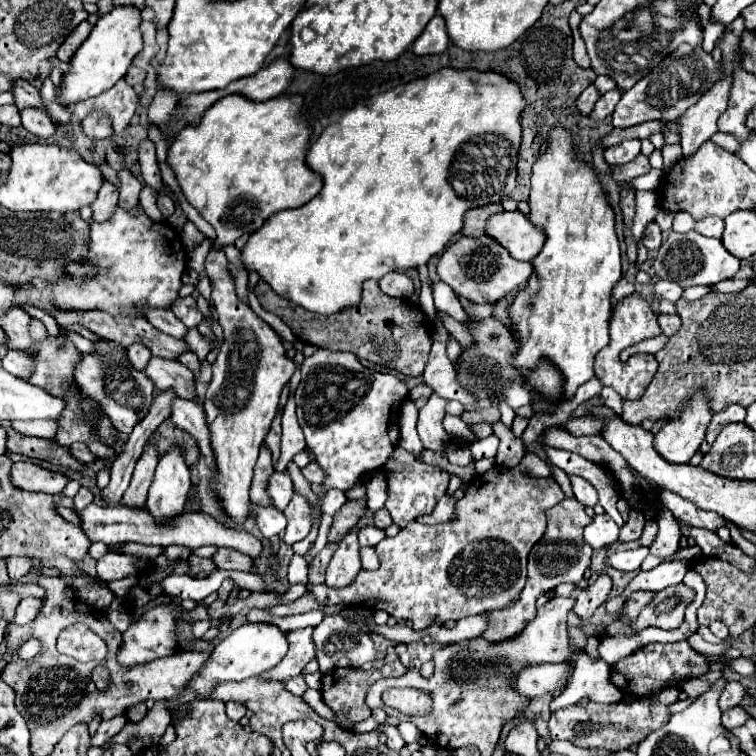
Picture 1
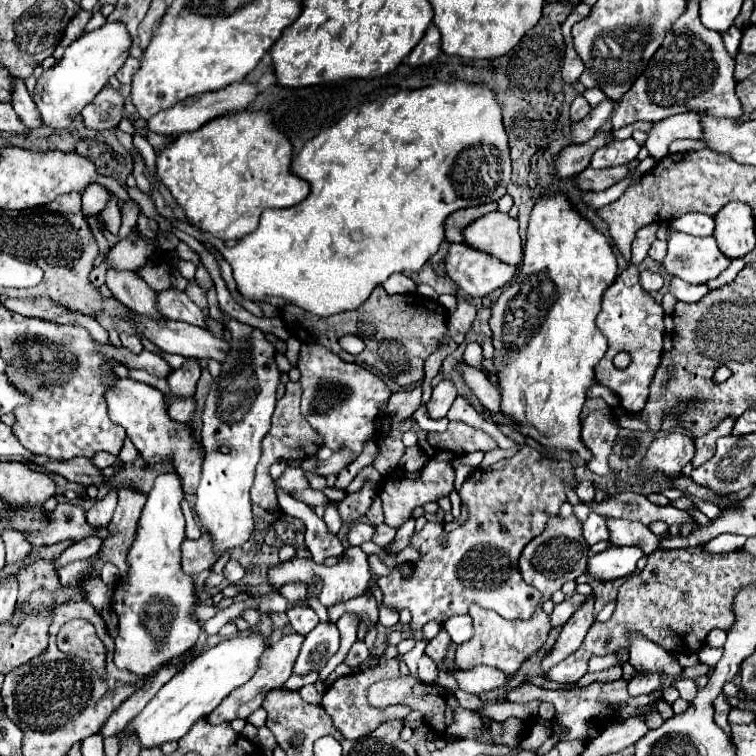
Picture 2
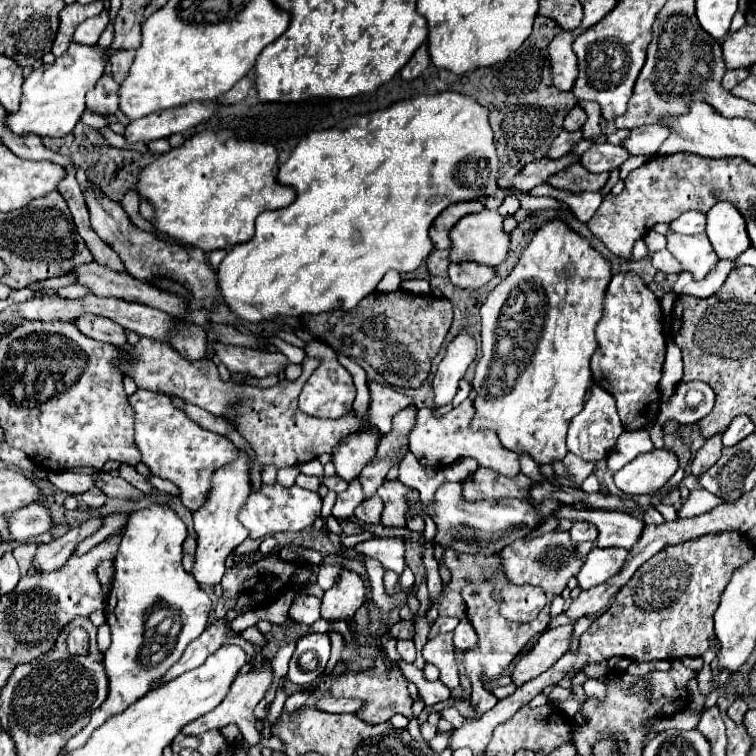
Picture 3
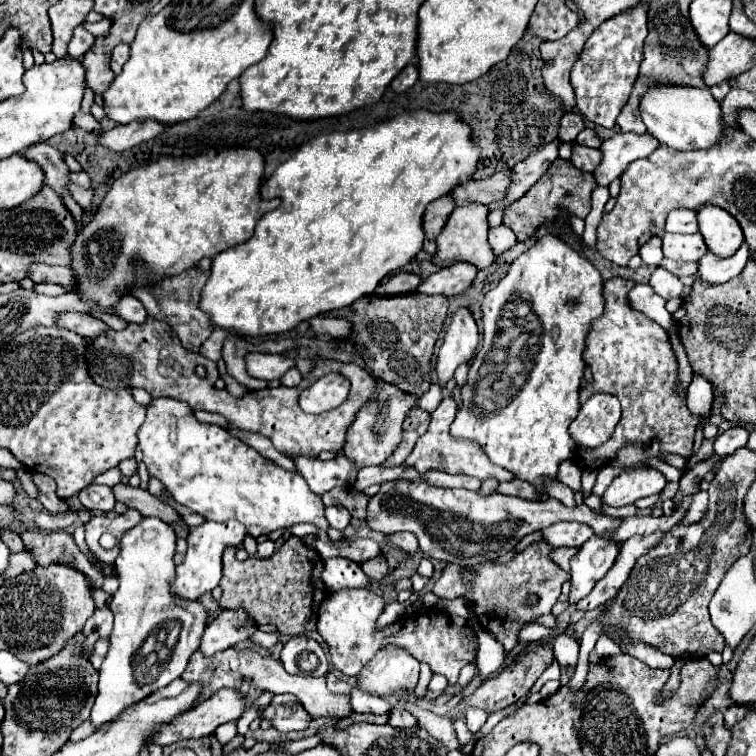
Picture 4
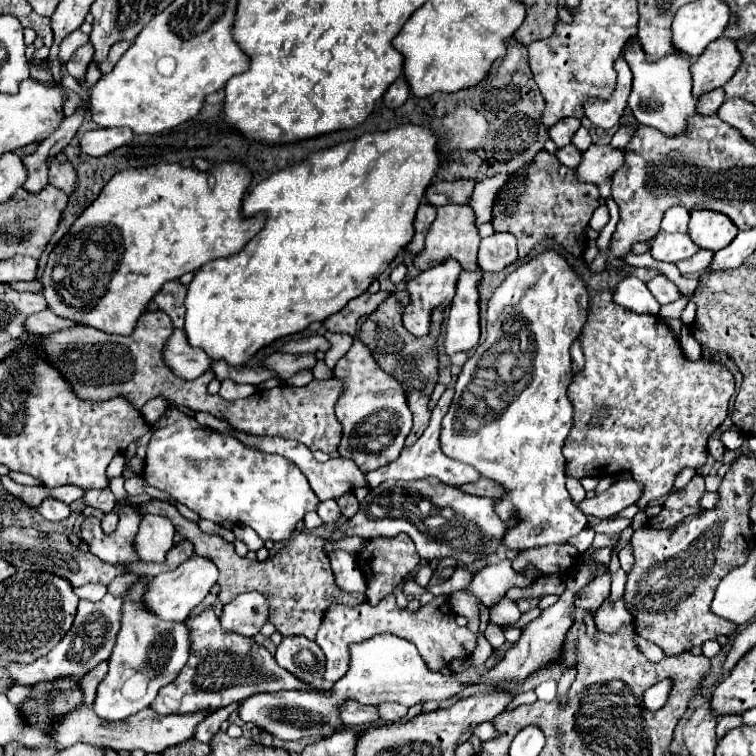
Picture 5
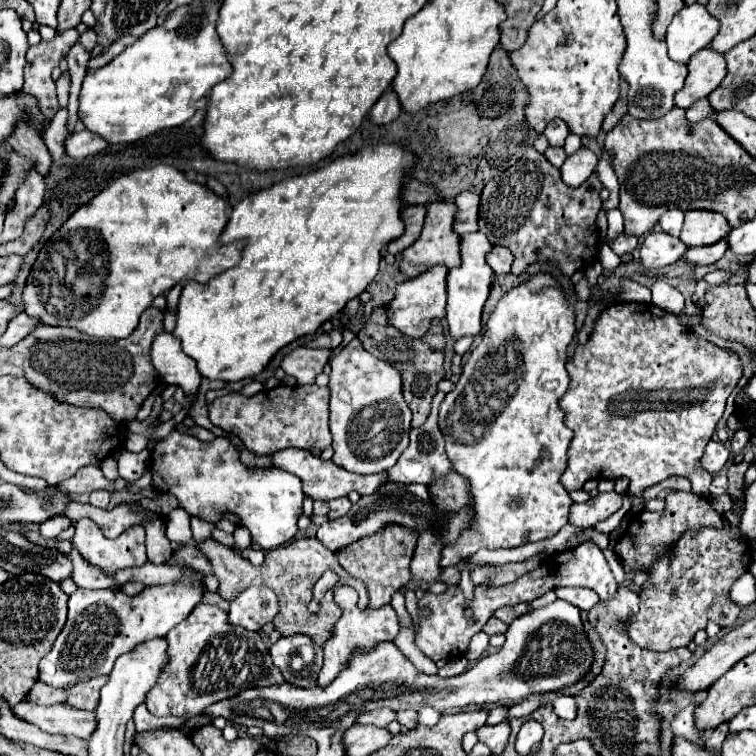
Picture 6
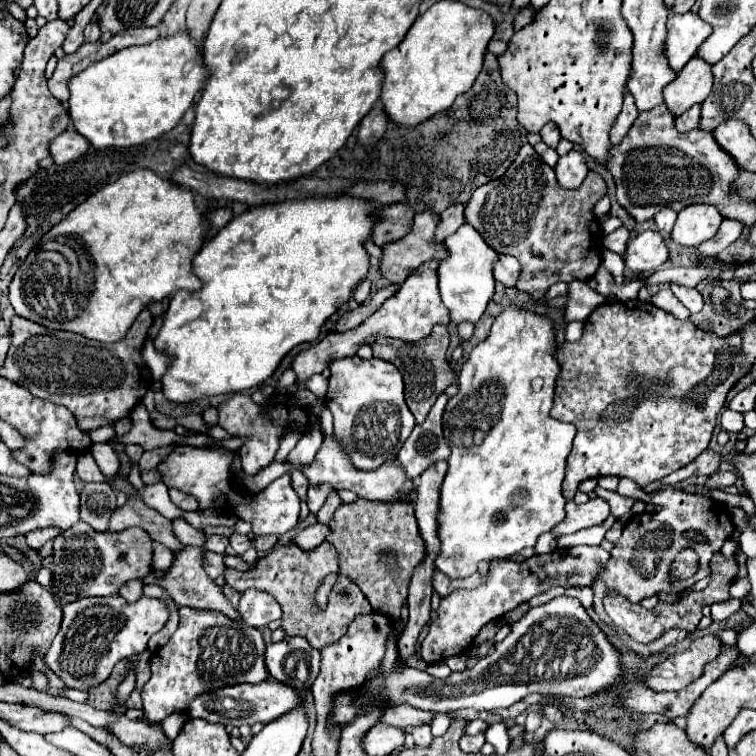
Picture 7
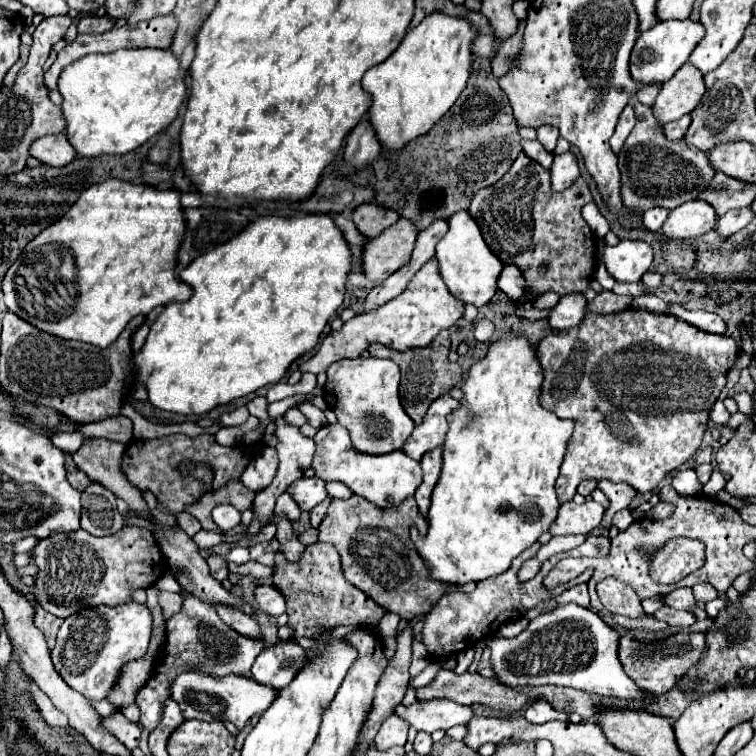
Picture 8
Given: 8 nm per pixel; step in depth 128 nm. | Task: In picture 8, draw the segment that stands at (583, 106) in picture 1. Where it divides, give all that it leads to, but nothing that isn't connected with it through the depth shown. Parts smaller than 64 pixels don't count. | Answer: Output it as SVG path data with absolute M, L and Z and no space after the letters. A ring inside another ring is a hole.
M540 126L540 128L538 128L538 142L540 142L548 152L554 150L559 136L559 130L558 128L554 128L554 126Z

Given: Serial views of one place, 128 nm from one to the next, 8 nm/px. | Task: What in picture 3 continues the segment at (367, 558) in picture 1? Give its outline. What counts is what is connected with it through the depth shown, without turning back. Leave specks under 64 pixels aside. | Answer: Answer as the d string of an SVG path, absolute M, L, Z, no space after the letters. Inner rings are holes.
M386 570L386 574L384 574L384 586L386 586L388 596L394 596L394 594L402 592L402 588L398 584L398 574L392 572L392 570Z

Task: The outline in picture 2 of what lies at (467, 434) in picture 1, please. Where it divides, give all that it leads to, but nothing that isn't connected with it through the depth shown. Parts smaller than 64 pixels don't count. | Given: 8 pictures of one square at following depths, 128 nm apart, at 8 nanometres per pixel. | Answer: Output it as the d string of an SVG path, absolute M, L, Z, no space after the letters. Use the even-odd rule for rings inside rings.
M413 415L415 420L417 420L420 428L425 431L432 432L444 432L447 430L449 420L444 417L439 420L432 420L427 418L427 415Z

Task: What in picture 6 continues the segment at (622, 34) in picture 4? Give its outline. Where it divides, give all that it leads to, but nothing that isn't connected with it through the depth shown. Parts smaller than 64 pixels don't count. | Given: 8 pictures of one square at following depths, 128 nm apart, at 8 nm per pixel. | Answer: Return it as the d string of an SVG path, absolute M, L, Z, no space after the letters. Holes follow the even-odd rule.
M622 80L622 82L620 82L620 98L618 98L616 106L612 108L612 112L604 118L604 124L602 124L602 130L604 130L604 132L610 132L610 130L628 114L626 94L628 94L628 84L624 84L624 80Z

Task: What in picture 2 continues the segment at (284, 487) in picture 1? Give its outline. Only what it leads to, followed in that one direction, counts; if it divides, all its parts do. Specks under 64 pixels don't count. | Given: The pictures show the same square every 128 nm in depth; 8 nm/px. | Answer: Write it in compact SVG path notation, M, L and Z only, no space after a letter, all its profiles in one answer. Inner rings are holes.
M286 468L286 472L276 480L276 484L286 490L286 492L292 492L292 490L304 490L308 488L308 480L302 472L302 468Z

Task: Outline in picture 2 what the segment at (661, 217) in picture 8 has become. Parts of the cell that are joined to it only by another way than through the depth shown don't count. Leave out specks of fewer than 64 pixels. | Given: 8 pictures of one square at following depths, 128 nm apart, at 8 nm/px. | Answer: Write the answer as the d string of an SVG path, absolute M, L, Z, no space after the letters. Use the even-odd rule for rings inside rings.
M684 214L672 220L672 228L676 232L684 232L690 236L708 236L714 228L714 218L708 214Z

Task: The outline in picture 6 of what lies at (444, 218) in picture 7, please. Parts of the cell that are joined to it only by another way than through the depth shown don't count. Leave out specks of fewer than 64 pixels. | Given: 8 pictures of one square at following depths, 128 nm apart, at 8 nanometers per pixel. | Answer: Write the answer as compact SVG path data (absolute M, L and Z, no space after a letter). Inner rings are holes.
M462 192L456 196L456 216L454 216L454 232L456 234L466 234L466 232L476 232L478 230L478 192Z

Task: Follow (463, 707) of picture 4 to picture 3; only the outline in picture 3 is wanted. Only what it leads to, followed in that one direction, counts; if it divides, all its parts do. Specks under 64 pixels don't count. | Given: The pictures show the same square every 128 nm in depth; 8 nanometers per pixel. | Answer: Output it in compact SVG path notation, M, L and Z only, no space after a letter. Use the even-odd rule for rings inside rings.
M574 622L560 628L546 630L538 638L538 642L520 658L520 662L516 662L512 672L512 682L516 686L522 686L528 680L546 672L556 660L560 660L568 652L572 628L574 628Z

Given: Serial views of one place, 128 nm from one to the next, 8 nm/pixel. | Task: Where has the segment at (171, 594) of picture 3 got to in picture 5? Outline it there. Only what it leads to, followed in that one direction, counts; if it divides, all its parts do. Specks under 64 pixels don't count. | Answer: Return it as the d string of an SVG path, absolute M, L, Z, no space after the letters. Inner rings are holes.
M140 508L136 512L142 516L140 532L136 536L136 552L142 562L164 562L166 552L172 548L174 526L164 516L144 514ZM140 580L138 584L132 586L132 590L124 596L124 612L122 612L122 628L118 632L118 640L114 646L114 652L108 660L108 674L106 678L100 682L98 686L98 694L96 694L96 702L94 702L94 712L108 720L108 722L118 722L118 720L126 720L128 716L148 708L152 704L152 700L156 698L156 692L168 684L170 680L174 680L180 674L180 668L186 664L188 660L188 630L184 628L184 624L168 624L164 620L160 620L158 616L152 616L144 606L142 606L142 596L144 592L144 582Z

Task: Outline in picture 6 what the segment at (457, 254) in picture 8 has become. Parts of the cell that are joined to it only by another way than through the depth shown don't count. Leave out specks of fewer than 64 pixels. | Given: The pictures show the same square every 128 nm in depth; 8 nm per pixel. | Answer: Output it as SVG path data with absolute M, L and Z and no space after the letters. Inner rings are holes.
M472 232L460 236L460 258L462 264L458 268L450 268L446 276L446 290L448 290L448 302L446 302L446 320L448 328L454 340L462 336L476 336L480 332L480 314L482 306L490 294L490 286L494 282L494 272L486 264L486 254L492 250L492 244L482 232Z

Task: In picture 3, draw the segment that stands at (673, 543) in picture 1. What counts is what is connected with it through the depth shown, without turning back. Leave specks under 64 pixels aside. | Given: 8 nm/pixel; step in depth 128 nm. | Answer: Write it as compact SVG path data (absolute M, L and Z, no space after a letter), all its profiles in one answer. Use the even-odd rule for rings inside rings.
M562 504L554 514L560 520L594 524L598 528L596 544L600 544L602 548L606 548L606 546L632 548L632 544L636 544L642 528L644 528L644 524L638 518L634 518L628 512L620 512L620 510L602 510L602 508L576 510L570 504Z

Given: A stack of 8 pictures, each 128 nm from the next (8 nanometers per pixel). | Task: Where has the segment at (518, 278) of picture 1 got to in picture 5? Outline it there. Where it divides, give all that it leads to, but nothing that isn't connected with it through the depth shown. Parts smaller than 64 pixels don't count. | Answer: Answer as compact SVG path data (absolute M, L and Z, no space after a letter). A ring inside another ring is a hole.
M446 260L436 268L420 272L406 282L410 302L402 312L402 324L414 336L428 334L430 314L436 306L446 308L456 294L456 276L460 272L456 260Z

